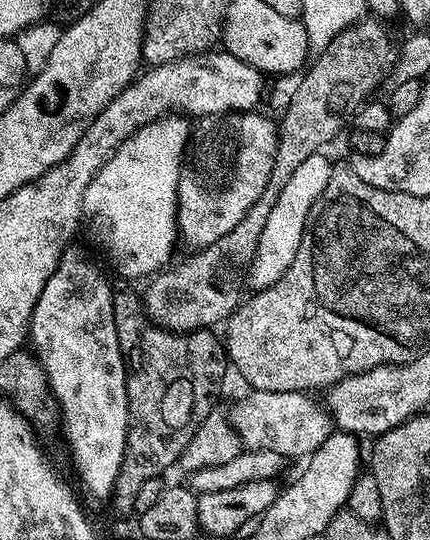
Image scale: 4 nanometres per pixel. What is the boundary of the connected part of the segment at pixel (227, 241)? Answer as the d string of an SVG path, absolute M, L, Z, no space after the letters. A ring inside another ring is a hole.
M364 17L345 28L323 52L314 55L313 61L306 67L307 75L296 84L291 94L283 126L281 122L279 144L265 192L257 196L257 204L253 204L253 208L249 208L249 212L245 212L245 216L241 216L235 227L220 240L192 253L195 255L174 270L160 271L148 281L150 284L146 290L144 288L141 297L144 310L152 322L167 330L187 333L213 328L230 318L243 298L239 290L239 276L246 275L247 267L256 255L261 232L265 230L265 220L269 220L269 212L273 212L277 196L281 196L281 188L289 184L289 176L293 176L293 172L304 169L310 163L307 161L326 142L338 136L343 126L343 110L351 112L362 106L393 72L400 47L382 25L384 23L378 17Z

